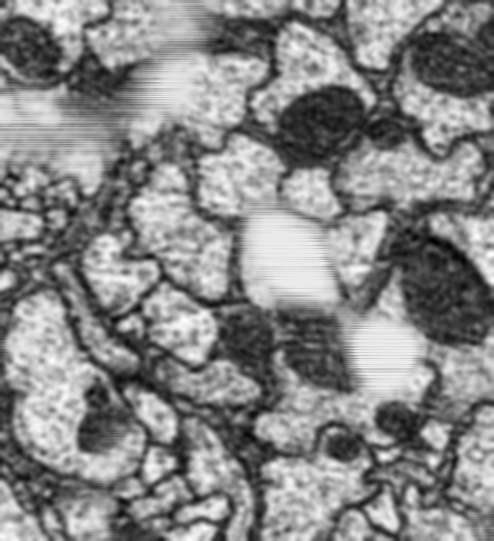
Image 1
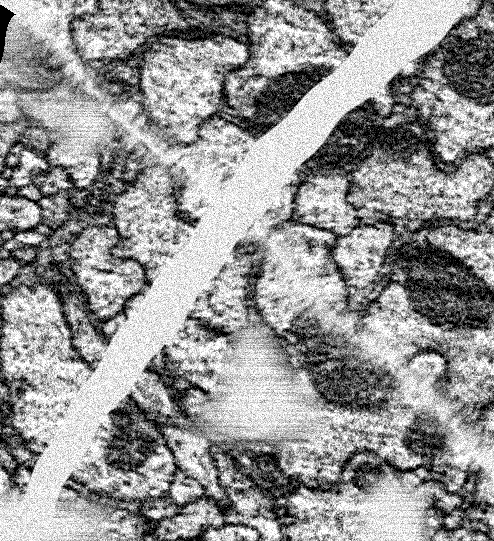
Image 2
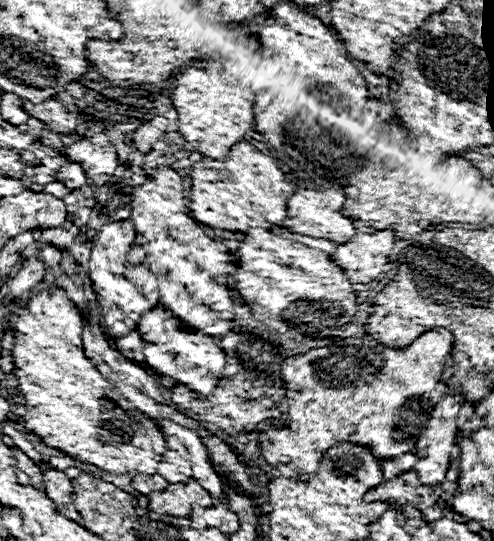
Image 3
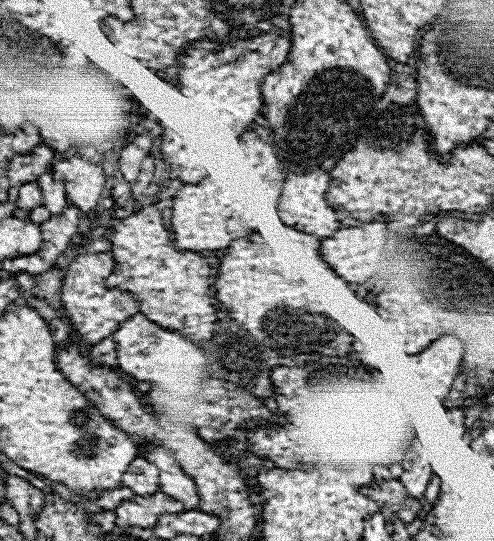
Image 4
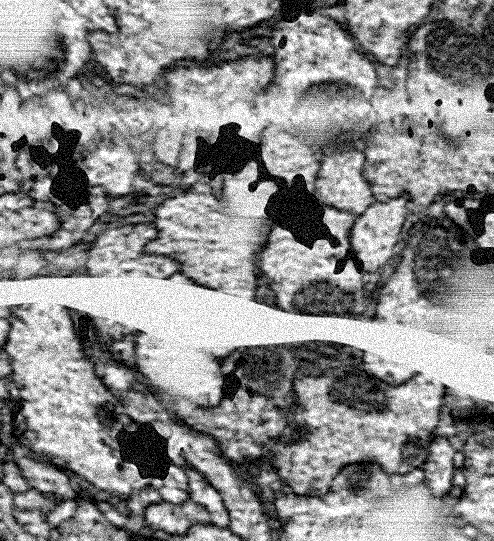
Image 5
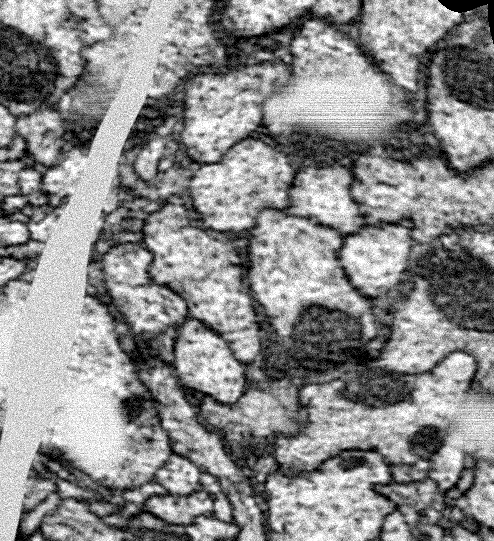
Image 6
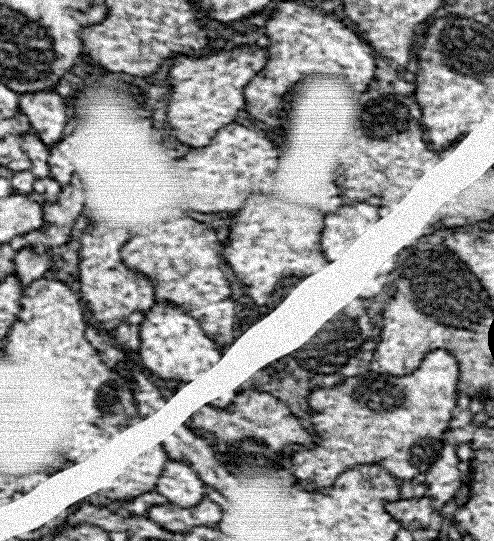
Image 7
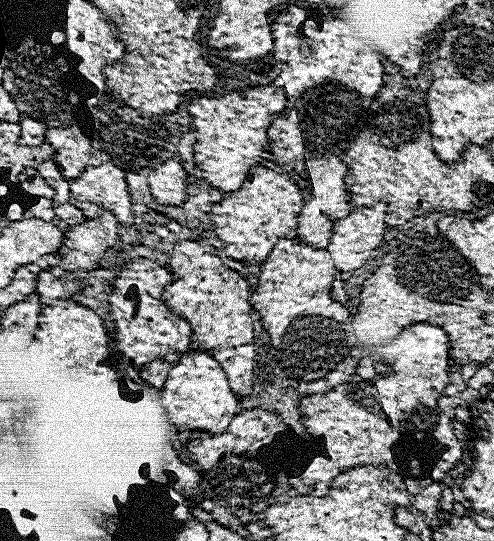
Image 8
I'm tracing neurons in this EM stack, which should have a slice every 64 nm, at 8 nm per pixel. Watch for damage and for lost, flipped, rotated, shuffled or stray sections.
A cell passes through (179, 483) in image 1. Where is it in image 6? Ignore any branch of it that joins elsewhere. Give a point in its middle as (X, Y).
(174, 511)

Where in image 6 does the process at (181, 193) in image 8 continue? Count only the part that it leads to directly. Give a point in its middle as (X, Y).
(147, 161)

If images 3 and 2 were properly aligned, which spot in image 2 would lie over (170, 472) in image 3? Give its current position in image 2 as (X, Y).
(182, 494)

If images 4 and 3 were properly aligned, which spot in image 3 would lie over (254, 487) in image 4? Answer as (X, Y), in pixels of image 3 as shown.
(266, 496)

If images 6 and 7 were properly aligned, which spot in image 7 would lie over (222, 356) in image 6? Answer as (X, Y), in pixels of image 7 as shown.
(191, 334)

